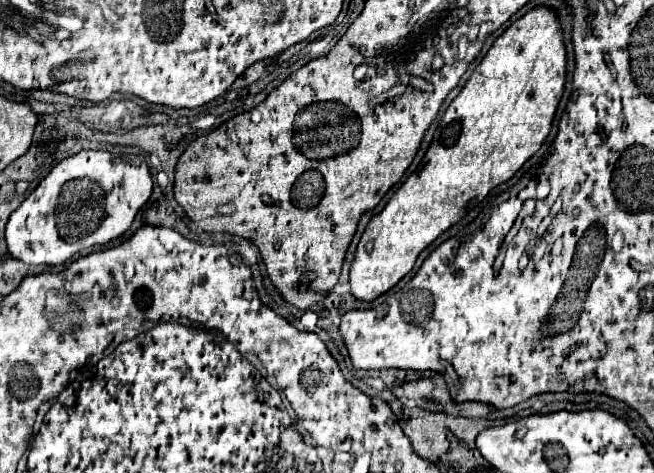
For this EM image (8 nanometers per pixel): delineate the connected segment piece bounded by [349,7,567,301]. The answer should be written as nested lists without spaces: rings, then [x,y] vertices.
[[[535,7],[521,19],[513,21],[503,31],[503,35],[497,37],[485,59],[479,63],[461,93],[445,111],[443,125],[439,125],[433,135],[423,167],[409,175],[407,181],[389,199],[385,209],[369,221],[357,245],[355,261],[349,273],[351,293],[357,299],[373,301],[375,297],[389,291],[413,269],[415,259],[427,245],[431,245],[443,231],[455,225],[467,209],[479,205],[489,195],[487,191],[509,181],[523,167],[523,163],[539,151],[553,127],[555,111],[565,91],[565,79],[567,51],[563,43],[561,19],[555,9]]]

